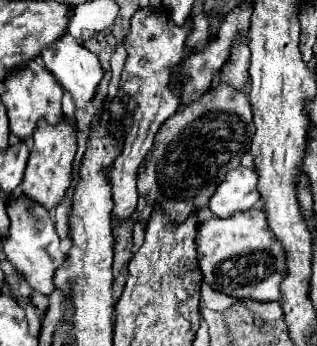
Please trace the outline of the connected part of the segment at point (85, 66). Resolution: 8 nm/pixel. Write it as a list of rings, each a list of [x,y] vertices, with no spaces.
[[[62,34],[54,44],[42,50],[40,56],[44,60],[44,66],[54,74],[60,86],[72,94],[76,108],[84,108],[86,102],[94,96],[96,86],[102,78],[102,68],[100,68],[96,54],[92,54],[84,44],[78,44],[78,40],[72,34]]]

